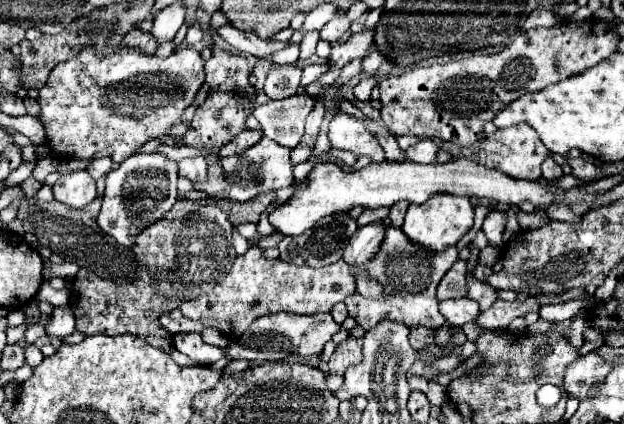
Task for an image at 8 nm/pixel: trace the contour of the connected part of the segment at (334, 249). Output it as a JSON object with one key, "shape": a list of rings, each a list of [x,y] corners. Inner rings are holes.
{"shape":[[[348,214],[324,216],[318,224],[314,224],[314,228],[310,228],[310,232],[304,232],[302,236],[284,236],[284,240],[278,244],[280,258],[286,262],[294,262],[298,266],[310,266],[310,268],[322,268],[322,266],[334,264],[342,258],[344,246],[348,238],[356,232],[356,228],[358,228],[356,220],[350,218]]]}

